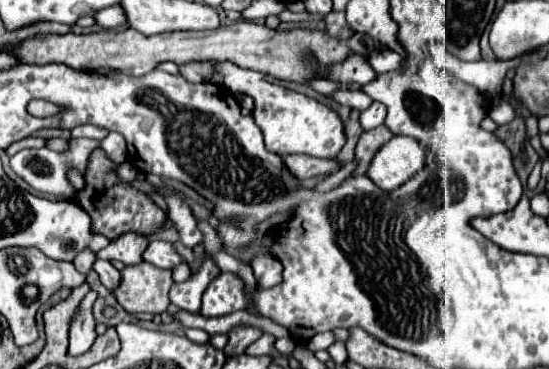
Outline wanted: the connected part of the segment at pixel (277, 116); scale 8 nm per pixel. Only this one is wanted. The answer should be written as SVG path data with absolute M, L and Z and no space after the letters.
M222 63L218 65L218 71L224 71L226 77L226 87L232 93L244 93L254 99L254 111L252 117L256 125L264 133L266 149L276 153L276 155L286 155L286 153L304 153L320 159L336 159L340 149L346 143L344 135L344 123L336 111L326 107L324 103L306 97L302 93L290 91L282 85L272 85L264 79L264 73L240 69L232 63Z

